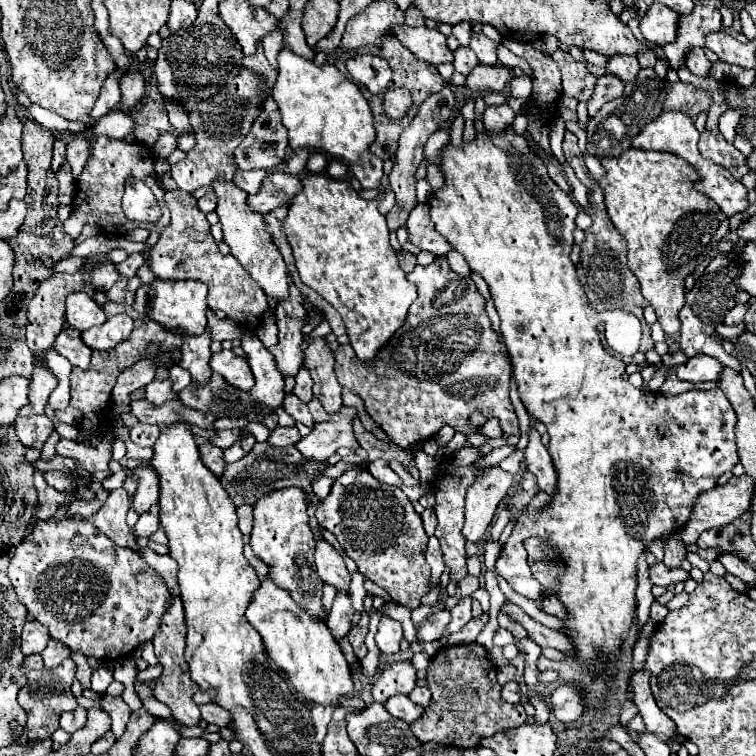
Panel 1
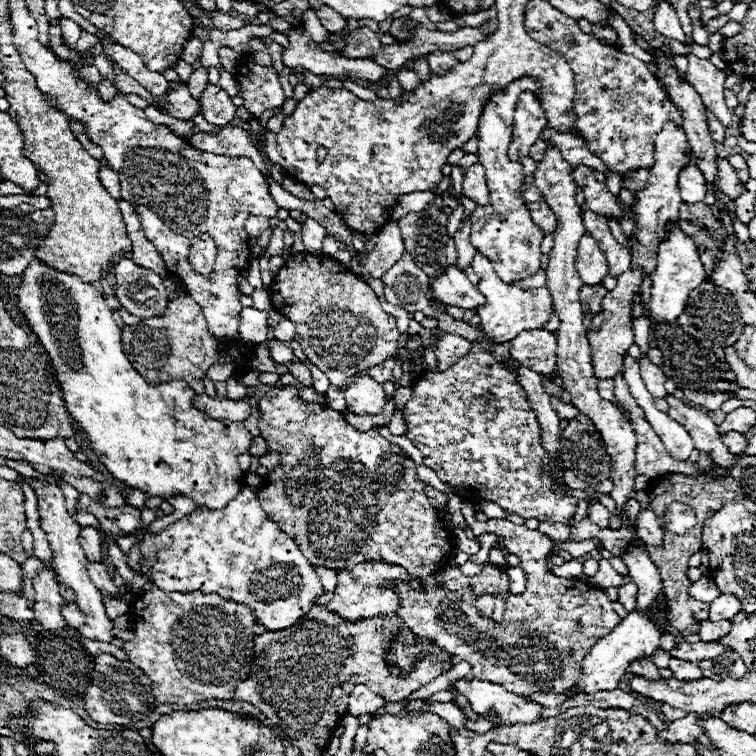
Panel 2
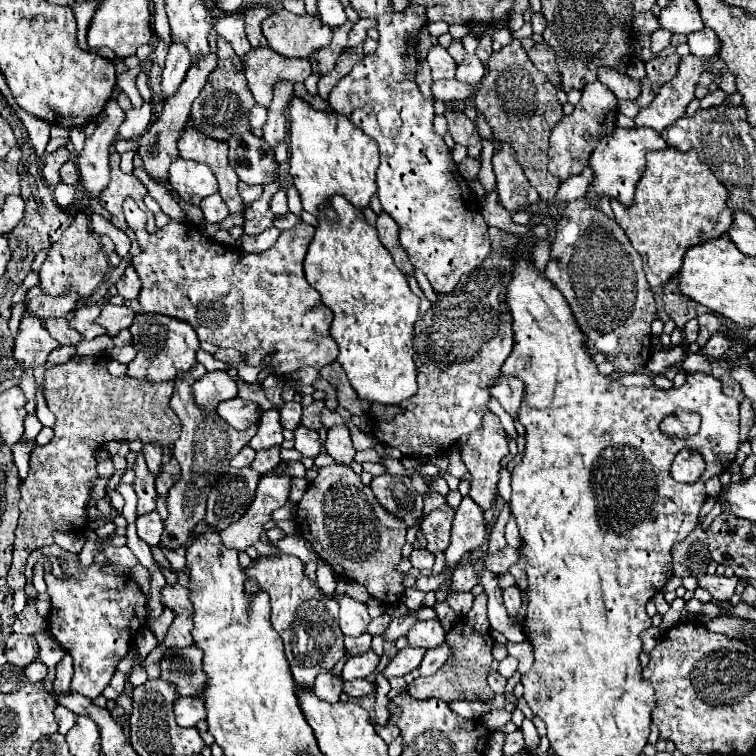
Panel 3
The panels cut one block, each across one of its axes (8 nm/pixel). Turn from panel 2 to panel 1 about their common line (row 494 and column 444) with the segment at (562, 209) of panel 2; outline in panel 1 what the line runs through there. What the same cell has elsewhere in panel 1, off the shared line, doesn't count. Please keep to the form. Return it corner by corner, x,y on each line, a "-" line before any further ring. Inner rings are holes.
436,610
436,612
432,612
432,614
418,626
416,638
418,638
420,642
434,642
434,640
438,640
438,638
446,632
448,622
450,622
450,612
446,612
446,610

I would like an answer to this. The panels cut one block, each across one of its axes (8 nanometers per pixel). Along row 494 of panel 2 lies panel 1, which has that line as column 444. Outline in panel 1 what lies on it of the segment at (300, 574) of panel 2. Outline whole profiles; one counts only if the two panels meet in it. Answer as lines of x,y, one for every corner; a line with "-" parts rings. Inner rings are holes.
418,204
412,210
406,228
408,228
408,240
420,250
426,250
434,256
446,256
452,250
450,242
440,232
436,232
430,220
430,206
426,204

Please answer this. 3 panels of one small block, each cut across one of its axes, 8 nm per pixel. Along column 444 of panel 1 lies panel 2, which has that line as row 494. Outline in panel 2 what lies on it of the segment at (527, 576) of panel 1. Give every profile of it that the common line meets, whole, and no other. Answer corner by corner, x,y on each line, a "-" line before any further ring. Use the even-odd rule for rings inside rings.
34,260
28,270
22,274
22,284
18,286
18,310
24,314
24,318
28,320
28,324
32,326
34,334
38,336
38,340
42,342
42,346
46,348
46,352
50,354
52,362
54,362
54,370
56,370
56,378
62,386
62,394
64,394
64,402
68,404
66,410
70,412
72,420
76,420
80,424
80,428
86,432
86,438
90,440
90,446
92,450
104,458
104,460
110,460
112,464
104,464
106,470
120,482
132,486
132,488
138,488
142,492
146,492
148,496
160,496
160,498
172,498
172,496
178,496
178,494
186,494
188,498
192,498
198,506
202,508
210,508
210,510
222,510
232,498
236,498
236,494
244,488
244,472
238,464
238,456
240,454
246,454
248,448
252,446
252,436
250,432
246,430
246,426
242,422
234,422
234,420
214,420
214,418
208,418
204,412
200,412
198,408
192,406
192,400
196,398
196,392
190,388
190,384
186,380
170,380
170,382
164,382
164,384
148,384
130,364
130,360
126,358
126,352
122,348
122,340
120,340
120,328
116,326
114,318
112,318
112,312
108,310
104,298
98,294
98,290
92,286
92,284
86,284
82,282
80,278
74,278
70,274
58,274
56,270
44,266
42,262

